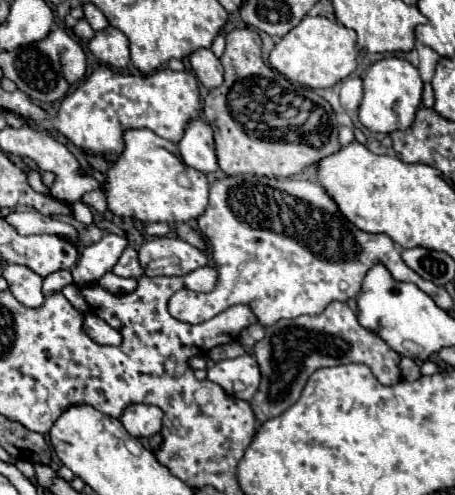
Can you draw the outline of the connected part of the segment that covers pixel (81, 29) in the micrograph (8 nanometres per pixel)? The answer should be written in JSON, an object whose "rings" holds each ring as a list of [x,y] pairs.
{"rings":[[[82,18],[82,20],[78,20],[78,24],[74,26],[74,34],[80,38],[80,40],[84,40],[84,42],[88,42],[88,40],[92,40],[92,36],[94,36],[94,30],[90,28],[90,24]]]}

